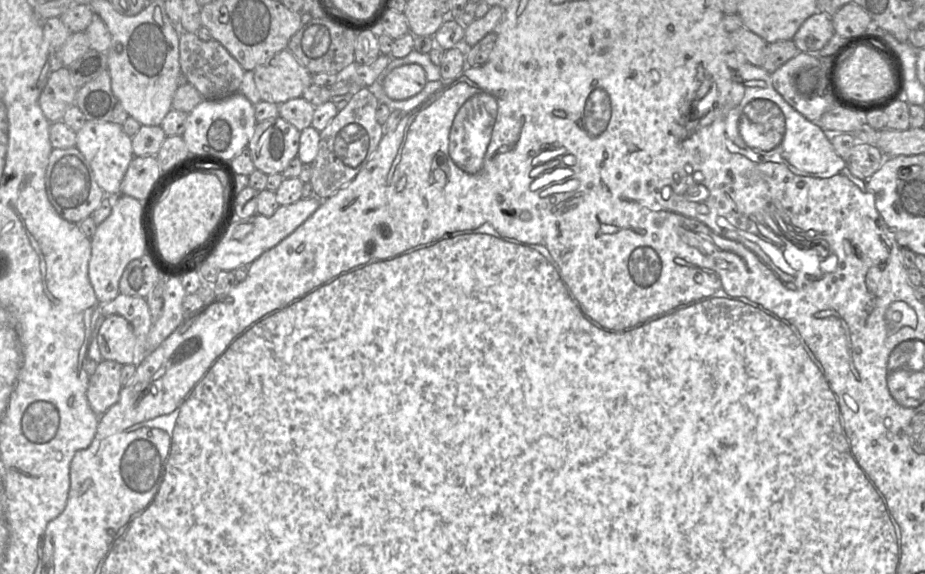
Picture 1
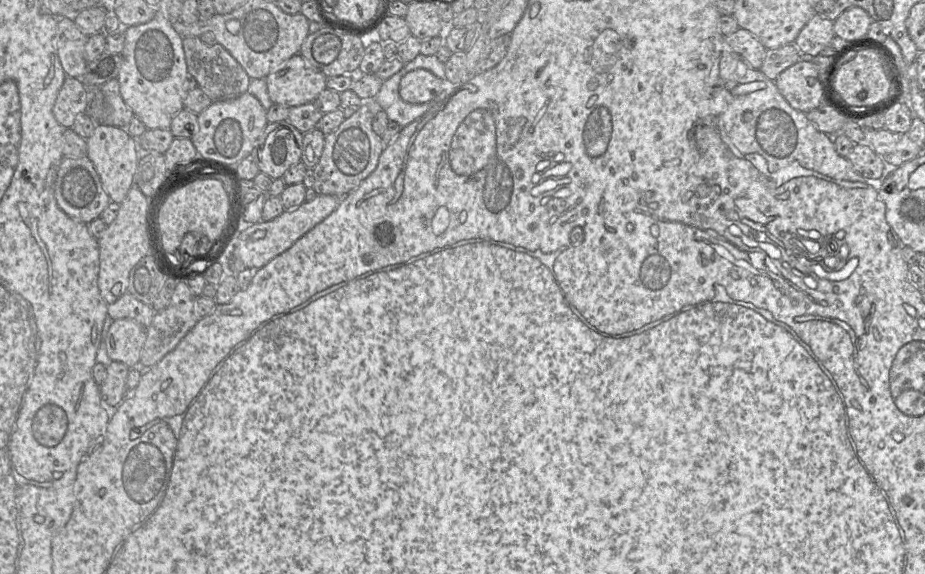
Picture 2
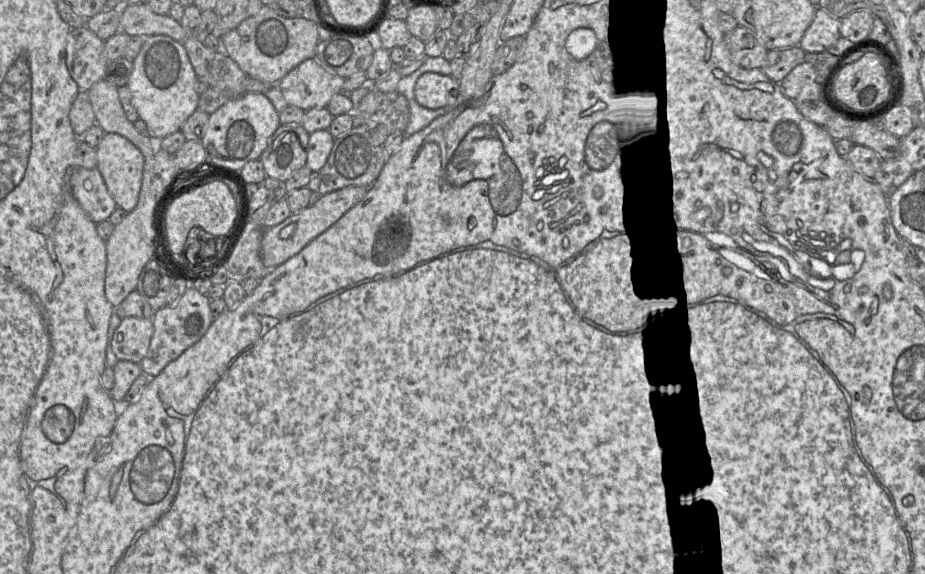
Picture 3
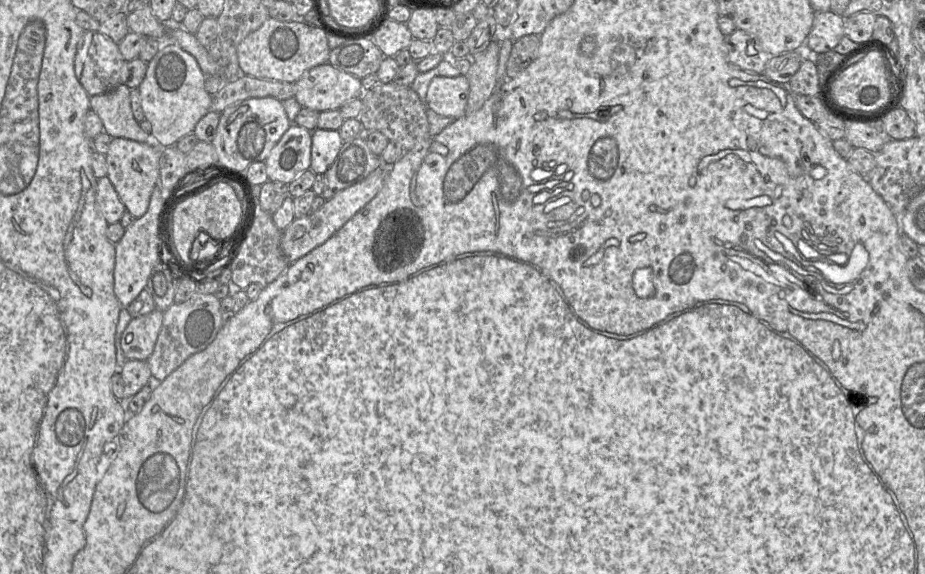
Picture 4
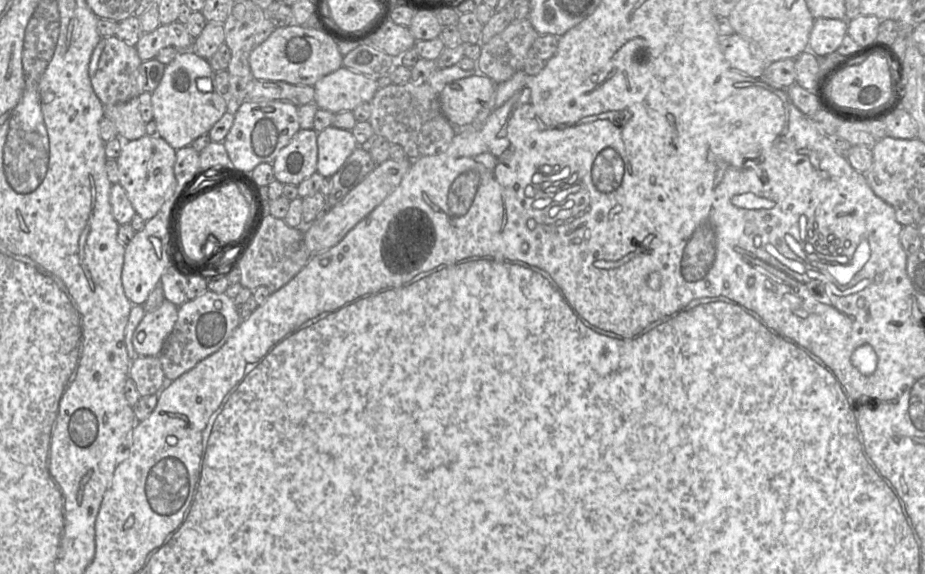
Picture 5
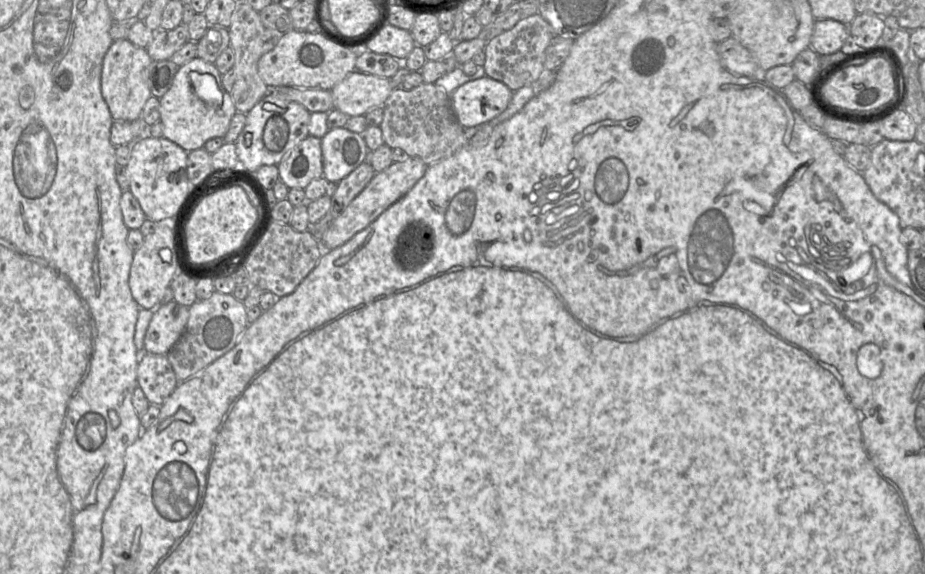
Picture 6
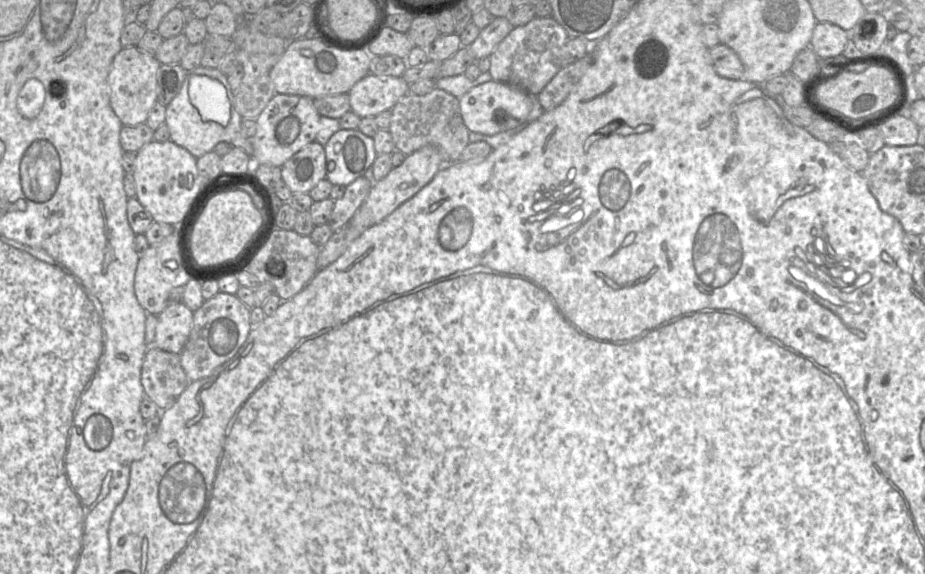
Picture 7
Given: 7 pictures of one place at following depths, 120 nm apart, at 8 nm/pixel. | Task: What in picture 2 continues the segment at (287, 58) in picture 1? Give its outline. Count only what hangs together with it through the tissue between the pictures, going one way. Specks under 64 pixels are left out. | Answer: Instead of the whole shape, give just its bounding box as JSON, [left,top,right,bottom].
[265,53,327,108]

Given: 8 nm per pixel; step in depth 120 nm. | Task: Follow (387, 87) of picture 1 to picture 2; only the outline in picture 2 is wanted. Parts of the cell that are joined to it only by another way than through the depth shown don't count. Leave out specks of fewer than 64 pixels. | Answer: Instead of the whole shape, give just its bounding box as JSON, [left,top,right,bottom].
[399,69,457,105]

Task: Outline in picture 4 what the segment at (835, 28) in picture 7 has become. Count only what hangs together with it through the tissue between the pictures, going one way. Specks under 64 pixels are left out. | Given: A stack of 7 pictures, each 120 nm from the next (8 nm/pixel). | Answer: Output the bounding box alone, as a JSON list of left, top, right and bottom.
[803,11,845,54]

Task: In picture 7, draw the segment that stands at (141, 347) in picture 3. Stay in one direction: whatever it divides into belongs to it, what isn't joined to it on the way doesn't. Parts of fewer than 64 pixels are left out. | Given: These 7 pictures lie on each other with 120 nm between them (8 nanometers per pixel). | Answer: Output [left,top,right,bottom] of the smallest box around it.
[153,302,192,354]

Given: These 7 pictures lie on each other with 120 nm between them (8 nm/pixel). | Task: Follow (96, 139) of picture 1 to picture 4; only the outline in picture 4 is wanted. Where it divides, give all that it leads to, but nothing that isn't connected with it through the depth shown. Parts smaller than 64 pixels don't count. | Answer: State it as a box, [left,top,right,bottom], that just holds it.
[105,138,161,218]

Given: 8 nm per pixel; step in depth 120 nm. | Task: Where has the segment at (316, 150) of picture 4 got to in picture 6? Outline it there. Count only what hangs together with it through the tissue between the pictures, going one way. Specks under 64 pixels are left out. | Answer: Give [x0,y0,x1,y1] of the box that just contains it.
[321,127,370,183]

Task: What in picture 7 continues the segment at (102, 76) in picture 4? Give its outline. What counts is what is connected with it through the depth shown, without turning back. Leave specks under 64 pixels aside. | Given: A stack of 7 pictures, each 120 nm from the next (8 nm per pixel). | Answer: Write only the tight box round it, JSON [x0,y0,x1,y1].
[108,47,161,126]

